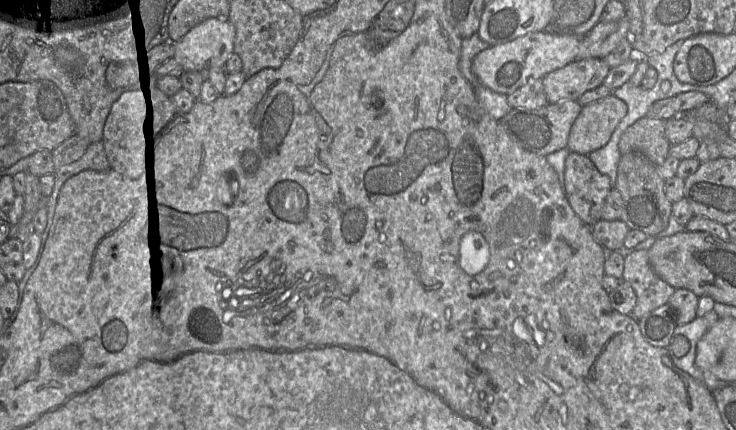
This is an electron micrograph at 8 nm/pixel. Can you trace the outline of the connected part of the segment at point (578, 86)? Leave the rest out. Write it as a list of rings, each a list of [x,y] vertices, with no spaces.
[[[576,59],[544,76],[549,103],[578,100],[586,91],[602,85],[611,68],[603,59]]]

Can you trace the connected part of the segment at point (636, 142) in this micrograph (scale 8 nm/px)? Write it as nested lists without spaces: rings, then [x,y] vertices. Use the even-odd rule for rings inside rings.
[[[644,116],[621,135],[619,151],[621,155],[640,152],[656,166],[661,166],[672,146],[665,134],[665,120]]]

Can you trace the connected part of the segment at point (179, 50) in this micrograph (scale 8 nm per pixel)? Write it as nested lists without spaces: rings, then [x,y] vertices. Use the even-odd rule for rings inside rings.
[[[208,18],[174,43],[174,59],[184,72],[206,72],[225,65],[234,53],[235,27],[227,19]]]

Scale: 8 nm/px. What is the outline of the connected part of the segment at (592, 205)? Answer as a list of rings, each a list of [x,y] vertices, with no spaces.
[[[573,151],[565,161],[563,188],[571,208],[588,226],[602,219],[605,200],[613,189],[609,177],[596,168],[589,156]]]

